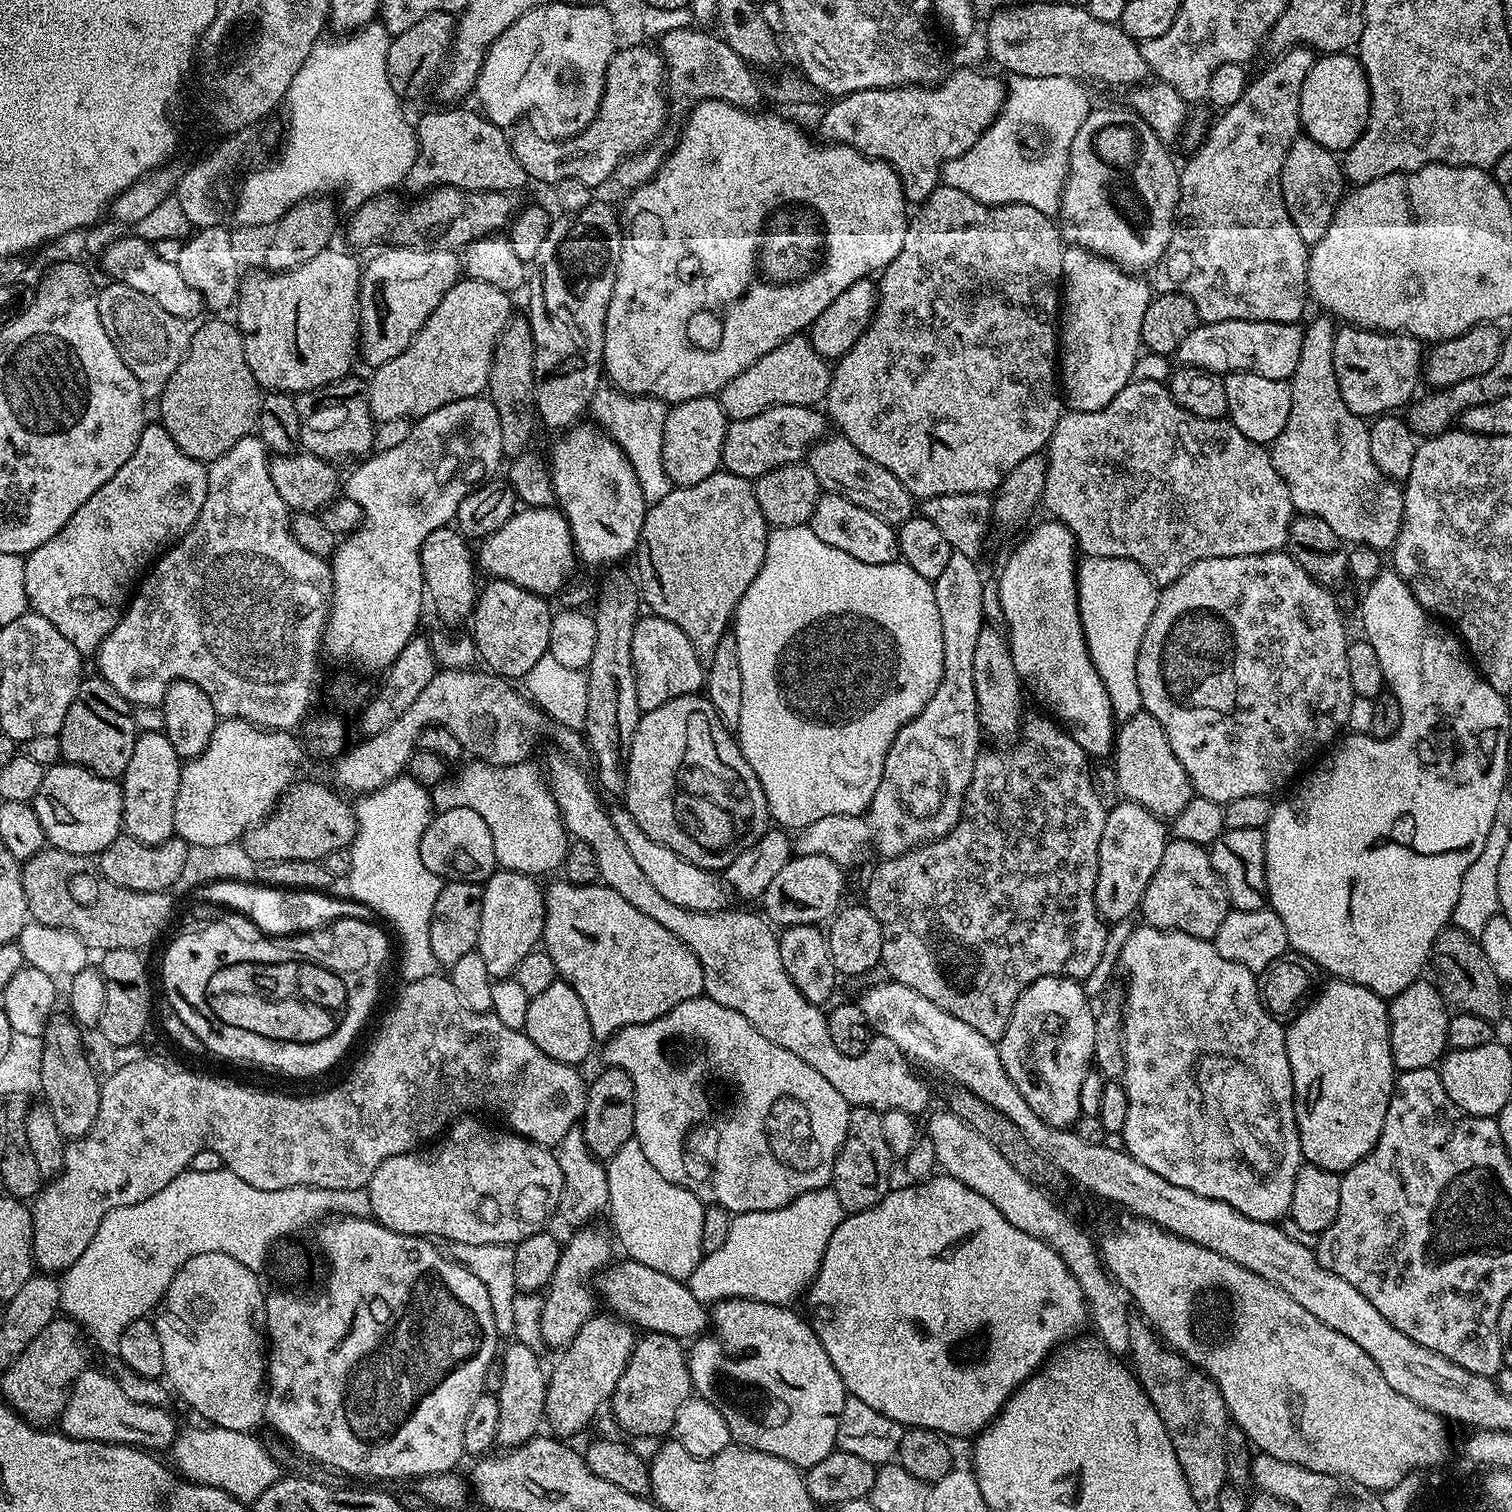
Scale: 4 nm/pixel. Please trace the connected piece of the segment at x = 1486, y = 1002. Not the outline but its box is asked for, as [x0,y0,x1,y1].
[1430,926,1505,1022]

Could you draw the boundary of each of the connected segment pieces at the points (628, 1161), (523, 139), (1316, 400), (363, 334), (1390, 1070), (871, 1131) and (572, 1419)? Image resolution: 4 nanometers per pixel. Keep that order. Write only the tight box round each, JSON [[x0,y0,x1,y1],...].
[[607,1136,705,1280],[511,43,670,189],[1270,314,1404,550],[358,246,462,370],[1284,978,1398,1174],[831,1107,894,1213],[544,1314,638,1438]]

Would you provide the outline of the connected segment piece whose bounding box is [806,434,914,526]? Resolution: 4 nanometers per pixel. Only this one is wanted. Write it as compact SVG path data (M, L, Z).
M839 434L830 436L817 440L806 457L808 468L814 470L814 478L818 478L825 493L838 494L854 502L854 506L862 506L862 510L878 514L878 518L893 526L906 522L914 515L914 497L906 490L906 486L902 486L902 482L898 482L898 478L894 478L894 474L890 474L890 470L866 458L866 454L862 454L862 450L858 450L858 446L854 446L854 442L846 437Z

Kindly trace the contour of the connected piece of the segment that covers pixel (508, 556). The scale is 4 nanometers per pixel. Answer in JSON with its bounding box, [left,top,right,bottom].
[478,507,578,598]

